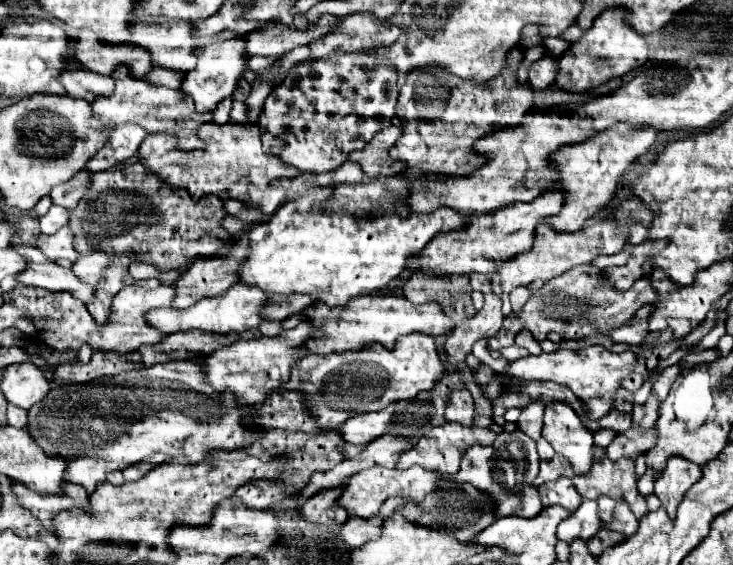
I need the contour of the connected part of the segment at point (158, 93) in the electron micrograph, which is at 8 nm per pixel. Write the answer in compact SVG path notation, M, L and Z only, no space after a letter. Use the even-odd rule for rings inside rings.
M116 68L112 76L116 78L116 88L110 96L96 96L96 100L92 102L90 128L106 130L120 122L134 120L148 134L164 132L176 136L180 150L204 148L204 142L198 138L198 128L204 122L212 122L212 114L194 112L194 104L190 104L190 100L186 100L186 96L182 96L182 92L178 90L170 90L166 86L150 86L134 76L126 76L126 68Z

